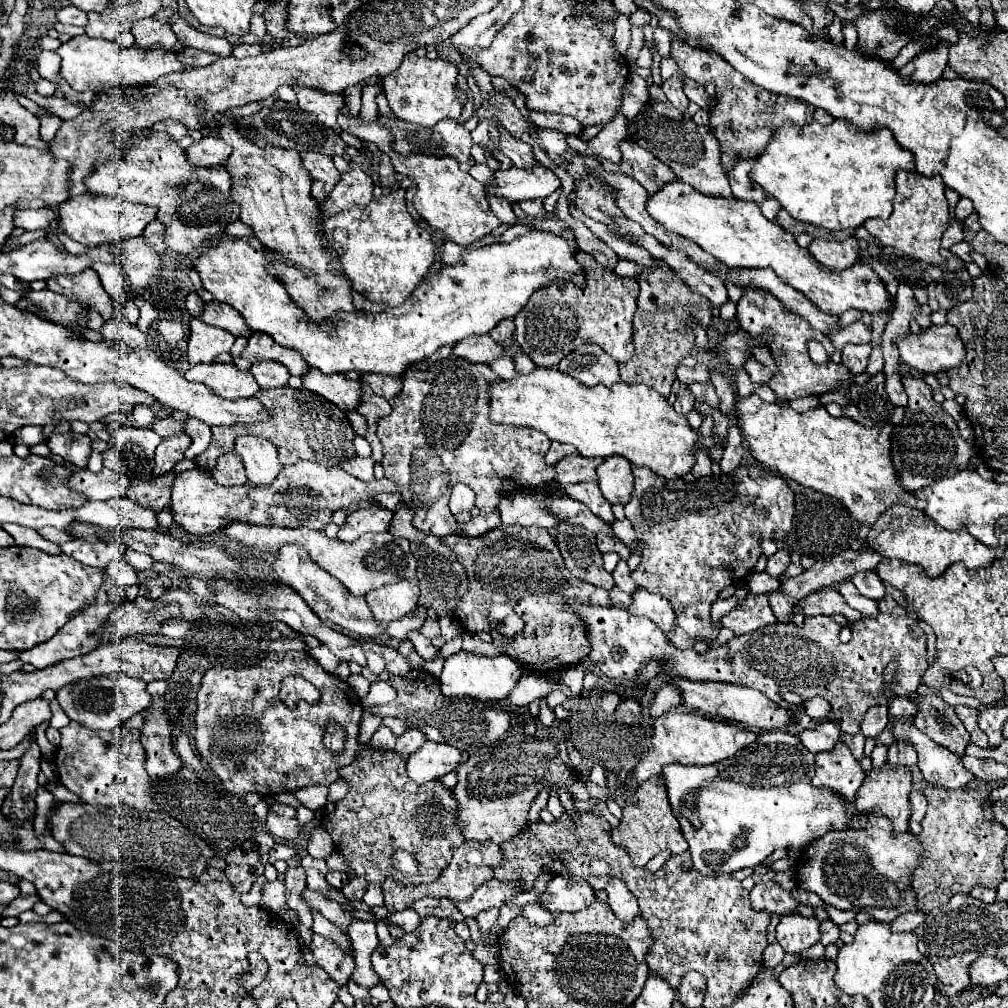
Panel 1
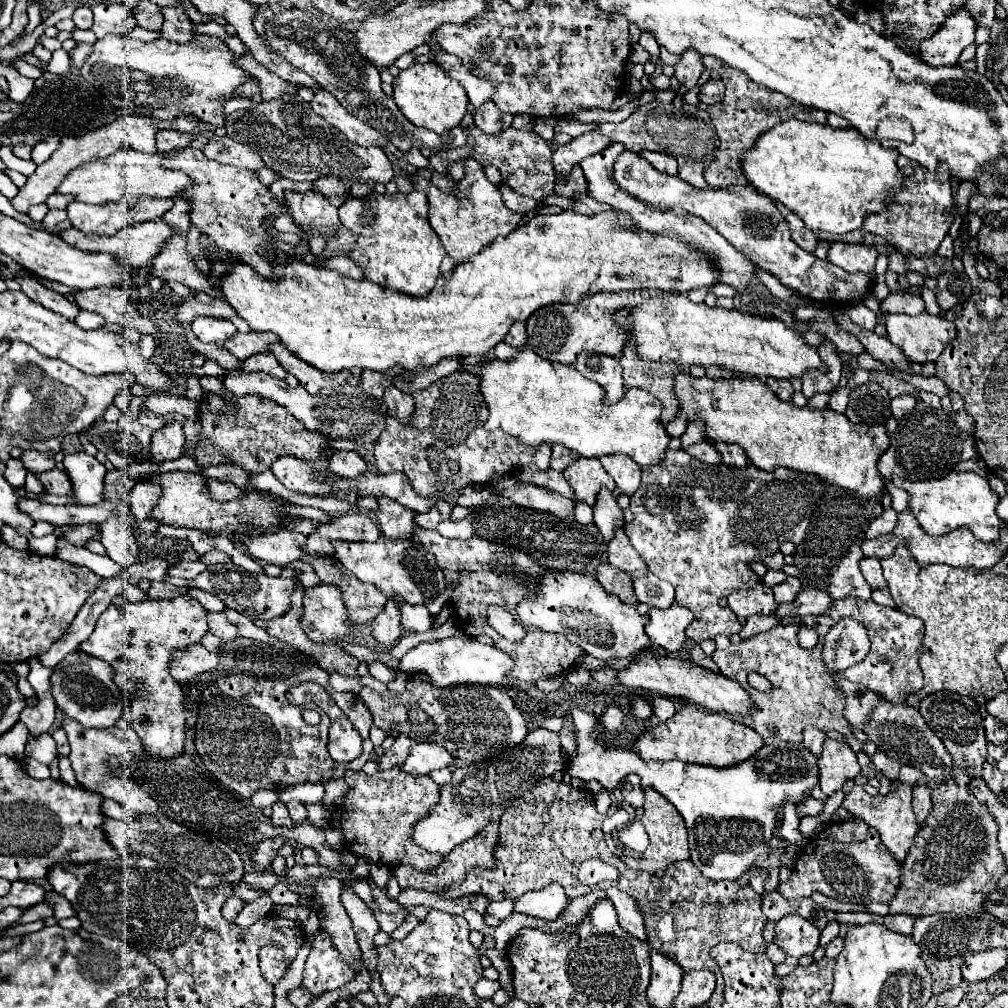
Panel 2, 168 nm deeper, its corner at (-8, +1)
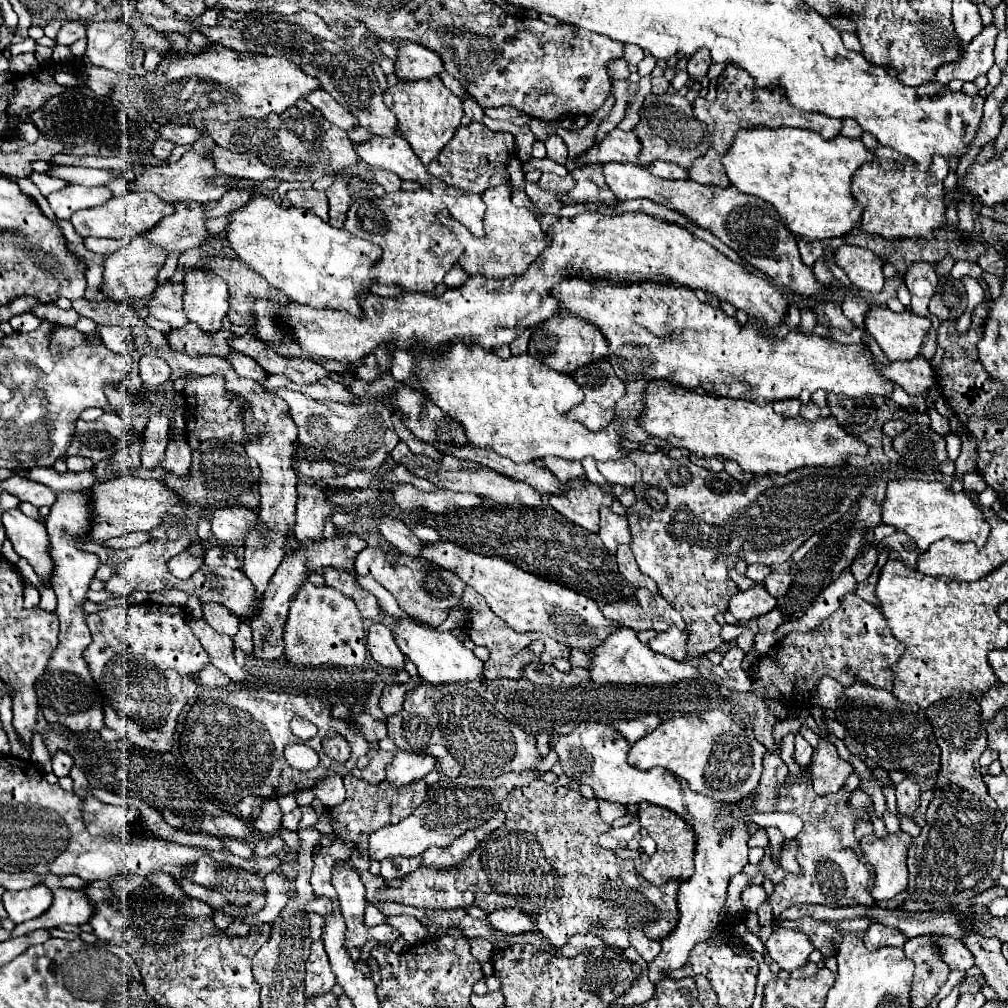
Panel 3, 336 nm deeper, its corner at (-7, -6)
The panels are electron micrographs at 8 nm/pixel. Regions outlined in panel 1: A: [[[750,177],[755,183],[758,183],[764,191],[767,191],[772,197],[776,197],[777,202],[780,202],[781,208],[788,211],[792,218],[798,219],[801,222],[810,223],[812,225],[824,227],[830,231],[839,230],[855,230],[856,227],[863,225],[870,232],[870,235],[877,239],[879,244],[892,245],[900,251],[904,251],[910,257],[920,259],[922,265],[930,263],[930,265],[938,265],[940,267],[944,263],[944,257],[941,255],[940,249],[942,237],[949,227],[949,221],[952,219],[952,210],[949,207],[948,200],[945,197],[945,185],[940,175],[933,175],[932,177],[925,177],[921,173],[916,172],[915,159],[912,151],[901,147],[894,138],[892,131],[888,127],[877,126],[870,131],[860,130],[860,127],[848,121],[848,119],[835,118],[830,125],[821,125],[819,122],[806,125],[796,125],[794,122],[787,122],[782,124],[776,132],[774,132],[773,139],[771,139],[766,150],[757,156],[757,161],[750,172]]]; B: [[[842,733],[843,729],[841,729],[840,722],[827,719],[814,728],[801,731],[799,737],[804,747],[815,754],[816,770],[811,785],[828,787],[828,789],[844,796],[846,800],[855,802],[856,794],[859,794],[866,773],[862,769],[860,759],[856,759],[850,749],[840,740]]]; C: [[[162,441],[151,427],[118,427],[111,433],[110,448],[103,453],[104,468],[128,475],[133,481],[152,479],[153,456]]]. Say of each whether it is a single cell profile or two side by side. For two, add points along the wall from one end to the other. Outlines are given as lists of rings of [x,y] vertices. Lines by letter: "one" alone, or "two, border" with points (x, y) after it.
A: two, border (915, 172), (901, 169), (895, 175), (893, 209), (885, 219), (873, 216), (862, 224)
B: two, border (839, 739), (830, 750), (815, 754)
C: one

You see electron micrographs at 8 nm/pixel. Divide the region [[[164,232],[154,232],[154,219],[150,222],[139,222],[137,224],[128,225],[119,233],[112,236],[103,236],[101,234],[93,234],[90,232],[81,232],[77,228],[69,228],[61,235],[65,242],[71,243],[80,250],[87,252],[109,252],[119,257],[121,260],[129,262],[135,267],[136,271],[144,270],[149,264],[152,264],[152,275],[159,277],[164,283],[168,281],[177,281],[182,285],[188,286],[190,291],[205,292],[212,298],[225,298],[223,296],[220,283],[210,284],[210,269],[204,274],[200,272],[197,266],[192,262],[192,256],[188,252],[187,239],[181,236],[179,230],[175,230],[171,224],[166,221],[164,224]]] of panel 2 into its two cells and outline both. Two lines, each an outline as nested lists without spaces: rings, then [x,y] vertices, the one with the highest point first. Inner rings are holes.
[[[153,219],[150,220],[150,222],[139,222],[137,224],[128,225],[122,228],[122,230],[119,230],[119,233],[112,236],[81,232],[77,228],[72,227],[63,233],[61,238],[63,238],[65,242],[71,243],[71,246],[80,250],[112,253],[121,260],[129,262],[130,265],[135,267],[136,271],[140,271],[140,268],[142,268],[142,271],[151,264],[152,259],[159,255],[160,250],[166,248],[167,242],[171,241],[172,237],[175,237],[179,233],[179,230],[175,230],[175,227],[172,227],[172,225],[166,221],[162,226],[164,226],[164,232],[154,232]]]
[[[178,233],[167,242],[166,248],[160,250],[157,257],[152,259],[152,275],[159,277],[164,283],[177,281],[188,286],[190,291],[205,292],[212,298],[225,298],[220,283],[210,284],[210,269],[204,274],[192,262],[188,252],[187,239]]]

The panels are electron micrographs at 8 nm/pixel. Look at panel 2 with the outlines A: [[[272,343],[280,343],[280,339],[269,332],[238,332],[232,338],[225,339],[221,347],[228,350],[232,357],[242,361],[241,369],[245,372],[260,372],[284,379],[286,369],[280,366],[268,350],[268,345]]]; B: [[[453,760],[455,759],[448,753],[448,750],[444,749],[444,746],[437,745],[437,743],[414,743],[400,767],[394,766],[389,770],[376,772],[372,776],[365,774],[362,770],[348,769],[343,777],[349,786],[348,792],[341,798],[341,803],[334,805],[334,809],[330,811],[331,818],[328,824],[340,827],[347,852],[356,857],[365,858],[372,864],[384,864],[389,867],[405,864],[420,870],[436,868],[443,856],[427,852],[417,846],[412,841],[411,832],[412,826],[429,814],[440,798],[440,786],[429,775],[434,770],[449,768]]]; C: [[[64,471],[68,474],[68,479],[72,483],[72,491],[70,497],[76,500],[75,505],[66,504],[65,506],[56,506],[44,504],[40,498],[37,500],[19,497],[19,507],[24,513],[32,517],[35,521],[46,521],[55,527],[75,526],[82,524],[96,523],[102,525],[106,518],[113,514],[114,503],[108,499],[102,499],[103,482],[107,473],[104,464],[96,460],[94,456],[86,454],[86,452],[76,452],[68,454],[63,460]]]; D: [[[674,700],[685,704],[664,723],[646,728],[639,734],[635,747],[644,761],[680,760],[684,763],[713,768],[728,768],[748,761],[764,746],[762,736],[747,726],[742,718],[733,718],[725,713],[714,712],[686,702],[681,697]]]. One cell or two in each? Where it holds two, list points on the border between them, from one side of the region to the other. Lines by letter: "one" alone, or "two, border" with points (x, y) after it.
A: two, border (269, 351), (253, 353), (242, 361)
B: two, border (398, 769), (414, 775), (428, 775)
C: two, border (103, 499), (93, 505), (75, 505)
D: one

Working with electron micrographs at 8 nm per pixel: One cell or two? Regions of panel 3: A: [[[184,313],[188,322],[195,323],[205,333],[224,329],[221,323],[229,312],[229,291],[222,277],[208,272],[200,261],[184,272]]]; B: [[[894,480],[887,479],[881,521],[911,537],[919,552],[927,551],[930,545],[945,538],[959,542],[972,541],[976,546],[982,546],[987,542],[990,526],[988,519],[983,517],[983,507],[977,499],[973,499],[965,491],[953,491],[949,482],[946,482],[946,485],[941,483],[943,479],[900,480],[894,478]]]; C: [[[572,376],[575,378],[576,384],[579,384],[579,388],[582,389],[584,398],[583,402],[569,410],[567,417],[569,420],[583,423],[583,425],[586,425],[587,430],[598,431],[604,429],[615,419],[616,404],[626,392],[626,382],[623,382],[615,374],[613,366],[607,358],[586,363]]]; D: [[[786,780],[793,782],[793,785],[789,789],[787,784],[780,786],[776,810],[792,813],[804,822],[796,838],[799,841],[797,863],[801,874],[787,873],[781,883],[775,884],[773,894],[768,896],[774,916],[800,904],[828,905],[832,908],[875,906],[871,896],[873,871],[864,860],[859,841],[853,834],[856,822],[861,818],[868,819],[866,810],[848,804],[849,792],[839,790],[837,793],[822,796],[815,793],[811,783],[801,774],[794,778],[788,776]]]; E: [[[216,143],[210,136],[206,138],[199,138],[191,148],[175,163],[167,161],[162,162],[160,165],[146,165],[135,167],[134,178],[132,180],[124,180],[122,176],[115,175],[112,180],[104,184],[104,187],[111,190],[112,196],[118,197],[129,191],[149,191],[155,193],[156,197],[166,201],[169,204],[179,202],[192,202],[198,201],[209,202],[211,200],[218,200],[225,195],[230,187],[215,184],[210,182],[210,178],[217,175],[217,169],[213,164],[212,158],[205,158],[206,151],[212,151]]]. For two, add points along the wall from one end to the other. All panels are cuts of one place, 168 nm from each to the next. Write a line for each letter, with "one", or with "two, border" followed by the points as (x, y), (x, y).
A: one
B: one
C: one
D: one
E: one

